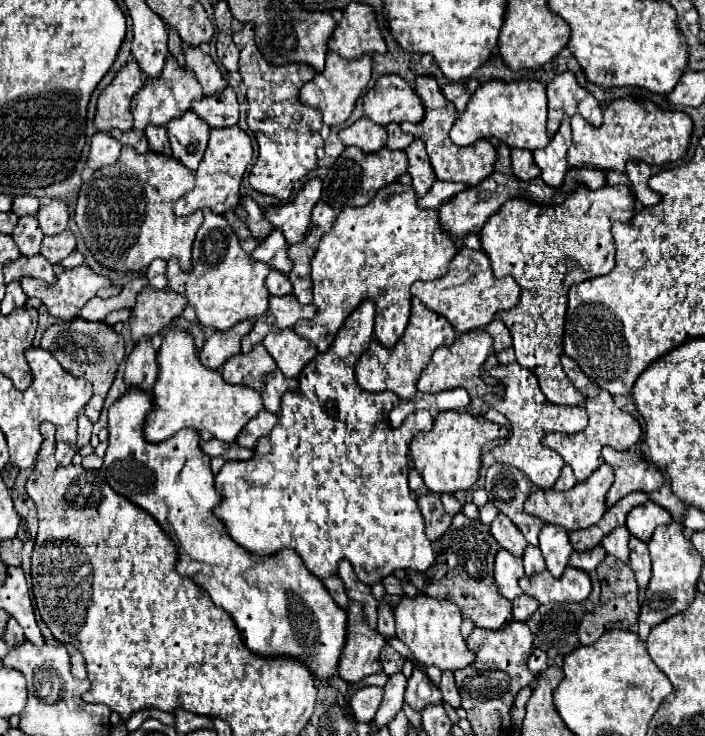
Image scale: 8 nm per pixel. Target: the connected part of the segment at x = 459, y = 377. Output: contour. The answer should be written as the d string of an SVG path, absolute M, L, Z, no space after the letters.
M472 330L468 334L460 334L452 346L434 350L430 364L424 368L424 372L418 380L418 390L428 392L428 394L438 394L438 392L452 390L452 388L466 388L472 400L467 411L474 416L483 416L489 410L489 406L483 402L484 394L504 390L501 386L486 386L480 378L480 366L484 364L484 360L488 358L490 352L492 352L492 338L484 330Z

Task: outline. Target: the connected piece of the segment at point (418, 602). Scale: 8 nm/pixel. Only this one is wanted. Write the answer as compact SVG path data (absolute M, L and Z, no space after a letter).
M402 596L402 602L394 610L396 616L396 634L398 640L402 640L412 654L424 664L424 666L436 666L440 670L460 670L474 662L474 654L466 646L462 634L460 634L460 608L454 602L438 600L430 596L420 598L408 598Z

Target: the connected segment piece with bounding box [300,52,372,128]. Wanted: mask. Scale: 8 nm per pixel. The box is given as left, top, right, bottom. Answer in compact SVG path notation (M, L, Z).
M328 52L326 56L326 68L322 74L316 74L314 80L302 86L300 90L300 102L310 108L318 108L322 112L322 122L326 126L338 126L346 122L354 110L354 104L358 96L366 90L372 74L372 58L366 54L358 60L346 60L338 56L336 52Z

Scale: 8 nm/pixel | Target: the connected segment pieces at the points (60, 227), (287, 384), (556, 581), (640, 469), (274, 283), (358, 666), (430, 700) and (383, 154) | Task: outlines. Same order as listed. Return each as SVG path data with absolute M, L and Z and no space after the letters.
M52 200L50 204L40 206L36 218L40 222L40 228L42 228L44 236L56 236L56 234L64 232L66 224L68 224L66 204L62 200Z
M274 370L272 374L268 374L268 382L262 390L262 400L264 400L264 408L278 414L280 412L280 398L298 388L298 380L296 378L286 378L280 370Z
M566 568L560 578L552 578L552 574L548 574L548 570L544 570L542 574L536 574L532 578L524 576L520 580L520 588L524 590L526 596L536 598L540 604L582 602L592 592L590 576L576 568Z
M606 446L602 450L602 456L604 456L604 462L612 466L616 476L612 488L608 490L606 506L614 506L620 498L624 498L630 492L650 494L664 484L662 472L654 464L648 464L646 460L642 460L632 450L616 452Z
M272 270L266 278L266 288L272 296L284 296L284 294L290 294L292 292L292 284L288 282L288 276L278 272L278 270Z
M352 600L346 612L348 640L338 664L338 676L348 684L356 684L366 676L382 672L380 650L386 646L386 642L376 630L368 626L360 602Z
M414 668L412 676L408 680L404 698L406 698L406 704L410 704L416 712L420 712L428 704L442 704L442 694L440 694L438 686L434 686L430 682L430 678L418 668Z
M348 146L340 156L338 160L334 162L334 166L328 170L326 178L324 178L324 186L322 186L322 200L332 206L332 210L340 212L342 208L348 208L348 206L364 206L368 204L376 192L380 188L384 188L386 184L392 184L398 176L406 174L406 154L402 150L388 150L388 148L382 148L378 152L362 152L360 148L356 146Z

